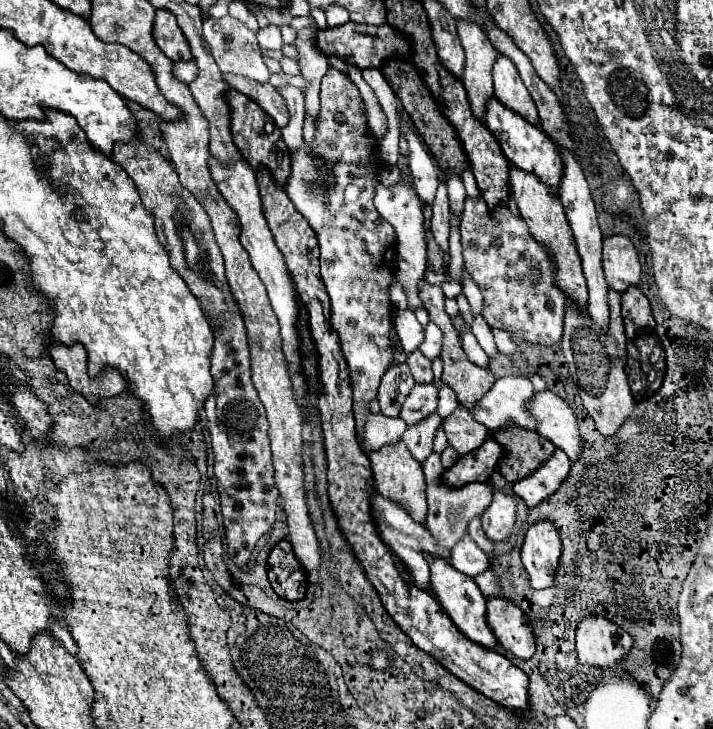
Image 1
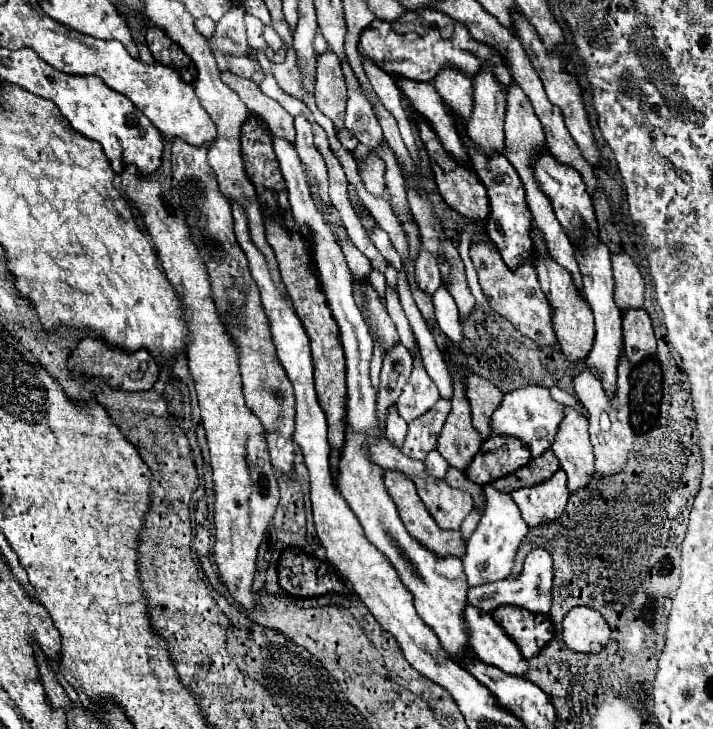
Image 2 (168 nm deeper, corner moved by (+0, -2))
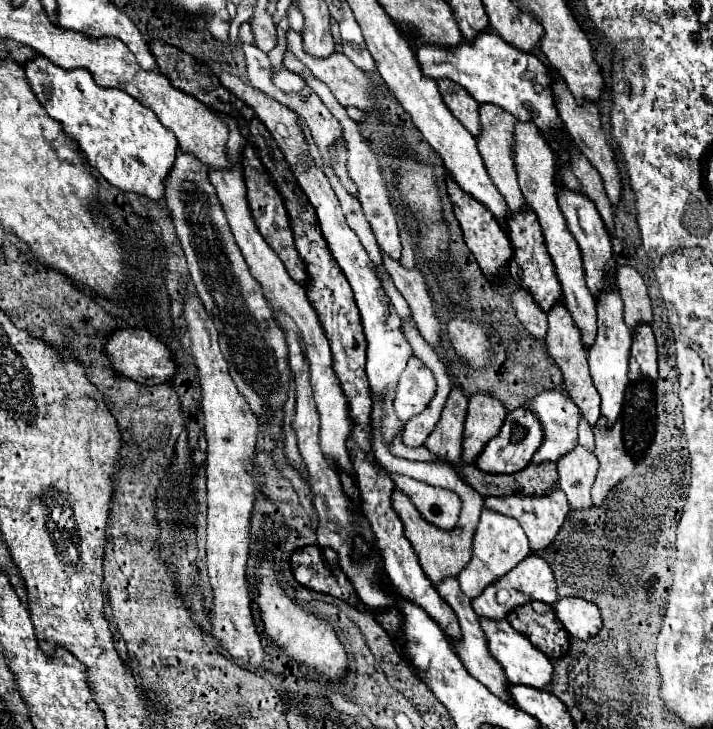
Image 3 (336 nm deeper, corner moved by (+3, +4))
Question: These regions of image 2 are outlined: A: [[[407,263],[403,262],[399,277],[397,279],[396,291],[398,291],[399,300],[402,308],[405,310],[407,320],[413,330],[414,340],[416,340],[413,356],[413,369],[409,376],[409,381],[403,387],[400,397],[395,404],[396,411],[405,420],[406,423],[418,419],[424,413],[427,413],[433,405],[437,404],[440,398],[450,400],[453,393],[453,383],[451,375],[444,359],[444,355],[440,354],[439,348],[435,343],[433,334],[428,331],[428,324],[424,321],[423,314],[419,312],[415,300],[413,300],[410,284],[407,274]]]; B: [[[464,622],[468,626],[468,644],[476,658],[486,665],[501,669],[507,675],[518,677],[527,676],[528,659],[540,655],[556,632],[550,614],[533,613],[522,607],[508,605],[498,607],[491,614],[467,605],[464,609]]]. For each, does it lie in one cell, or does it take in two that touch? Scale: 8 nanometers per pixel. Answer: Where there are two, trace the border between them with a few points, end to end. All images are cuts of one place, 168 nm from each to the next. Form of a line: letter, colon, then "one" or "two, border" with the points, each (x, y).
A: two, border (417, 343), (424, 369), (438, 388), (440, 397)
B: two, border (491, 614), (492, 618), (514, 642), (527, 660)

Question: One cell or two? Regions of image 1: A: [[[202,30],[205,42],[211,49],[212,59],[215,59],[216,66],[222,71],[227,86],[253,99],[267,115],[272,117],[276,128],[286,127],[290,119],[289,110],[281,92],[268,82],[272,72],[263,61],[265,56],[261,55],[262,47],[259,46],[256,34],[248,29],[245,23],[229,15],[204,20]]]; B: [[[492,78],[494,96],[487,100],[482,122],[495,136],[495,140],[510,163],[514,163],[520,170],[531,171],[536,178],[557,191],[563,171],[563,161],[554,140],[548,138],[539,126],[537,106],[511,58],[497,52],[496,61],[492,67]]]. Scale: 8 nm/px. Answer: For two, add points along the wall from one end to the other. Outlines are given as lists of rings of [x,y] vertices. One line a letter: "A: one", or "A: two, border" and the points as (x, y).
A: two, border (222, 74), (230, 72), (261, 82), (267, 82)
B: two, border (494, 95), (529, 122), (538, 125)

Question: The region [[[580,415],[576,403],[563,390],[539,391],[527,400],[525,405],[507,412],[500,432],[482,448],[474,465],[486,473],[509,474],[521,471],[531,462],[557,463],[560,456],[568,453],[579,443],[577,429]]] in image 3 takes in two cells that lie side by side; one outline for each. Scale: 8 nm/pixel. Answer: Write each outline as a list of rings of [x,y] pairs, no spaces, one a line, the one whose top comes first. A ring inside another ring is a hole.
[[[547,389],[539,391],[530,400],[527,400],[525,405],[521,405],[521,407],[525,411],[531,411],[542,426],[542,444],[540,444],[539,449],[532,456],[532,463],[539,464],[543,463],[543,461],[557,463],[560,456],[568,453],[568,451],[572,450],[579,443],[577,429],[581,413],[576,403],[569,397],[569,394],[563,390]]]
[[[523,407],[507,412],[500,432],[490,439],[482,448],[482,452],[476,457],[474,465],[481,471],[492,474],[516,473],[529,465],[532,456],[542,444],[543,432],[538,419],[531,411],[525,411]]]

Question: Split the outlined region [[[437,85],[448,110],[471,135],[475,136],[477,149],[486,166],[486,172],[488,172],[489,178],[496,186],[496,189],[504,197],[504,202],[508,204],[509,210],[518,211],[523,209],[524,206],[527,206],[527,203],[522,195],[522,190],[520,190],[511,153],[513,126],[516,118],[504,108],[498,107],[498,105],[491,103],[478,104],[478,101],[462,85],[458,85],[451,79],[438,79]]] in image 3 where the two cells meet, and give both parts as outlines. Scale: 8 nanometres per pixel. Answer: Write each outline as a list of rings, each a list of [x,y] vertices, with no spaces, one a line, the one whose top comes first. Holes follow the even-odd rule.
[[[438,79],[437,85],[446,107],[473,136],[480,134],[479,104],[462,85],[451,79]]]
[[[491,103],[479,104],[480,134],[475,136],[477,149],[486,166],[489,178],[496,186],[496,189],[504,197],[504,202],[508,204],[509,210],[518,211],[527,206],[526,200],[520,190],[516,169],[513,163],[513,126],[516,118],[508,113],[504,108]]]

